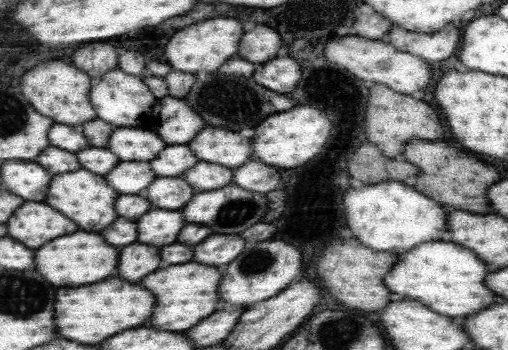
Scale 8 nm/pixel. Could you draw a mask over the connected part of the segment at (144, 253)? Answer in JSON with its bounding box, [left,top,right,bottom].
[121,243,159,283]

